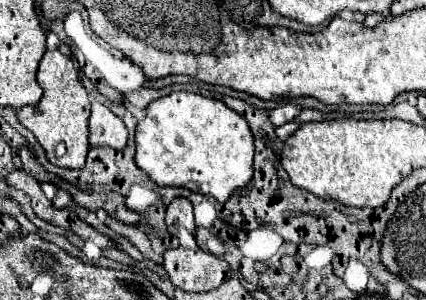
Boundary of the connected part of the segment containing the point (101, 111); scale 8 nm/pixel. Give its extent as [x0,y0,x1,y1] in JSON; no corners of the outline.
[89,103,127,149]

